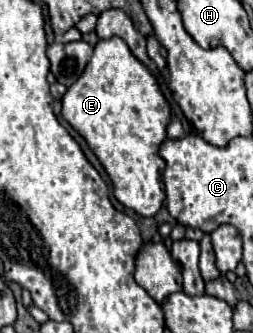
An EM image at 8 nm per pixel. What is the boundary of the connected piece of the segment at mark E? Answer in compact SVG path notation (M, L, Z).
M114 36L110 40L100 40L94 46L94 56L90 58L86 70L62 96L62 116L98 156L100 164L104 166L114 184L116 200L142 216L154 216L166 198L162 186L166 162L160 158L158 148L166 140L166 126L170 122L170 104L164 98L158 80L130 52L128 44L122 38Z

